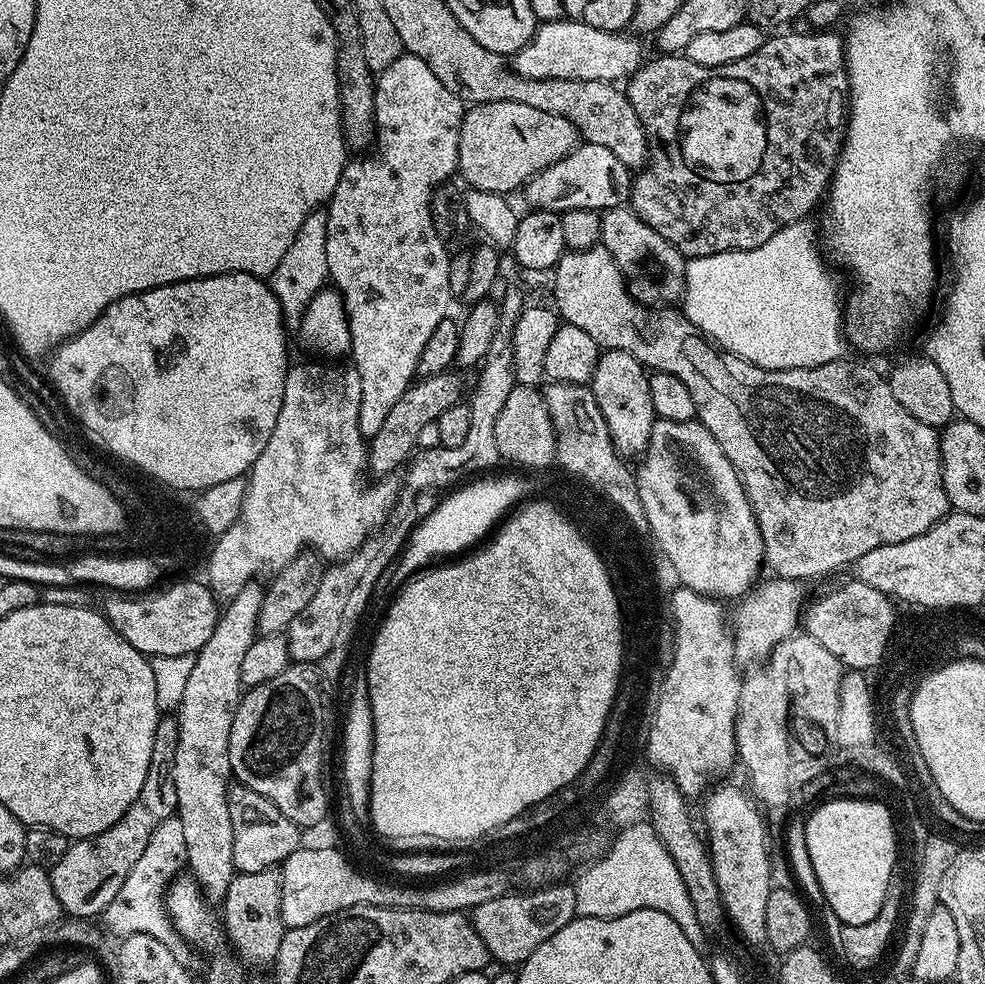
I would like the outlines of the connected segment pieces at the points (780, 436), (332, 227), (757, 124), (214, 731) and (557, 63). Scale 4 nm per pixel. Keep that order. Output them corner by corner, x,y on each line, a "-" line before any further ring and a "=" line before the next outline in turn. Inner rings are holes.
603,246
583,248
580,252
565,251
564,256
556,263
552,276
552,296
554,307
563,323
578,326
578,330
586,330
590,338
600,345
601,349
617,348
626,350
638,358
638,362
645,369
652,372
665,372
674,374
674,378
682,378
686,390
690,390
690,398
694,398
696,419
718,438
718,446
726,450
726,458
734,466
740,476
742,486
746,490
749,502
756,515
758,526
762,530
764,543
764,564
772,567
781,580
799,580
809,582
815,576
828,576
839,568
855,565
862,554
870,554
870,550
878,550
878,546
890,546
894,542
906,542
910,538
918,538
948,515
950,505
946,486
942,482
942,462
940,461
940,432
935,428
926,426
926,422
918,422
910,410
902,410
898,398
894,398
894,390
890,390
887,379
876,368
868,364
859,364
856,360
841,358
834,362
826,362
822,366
813,368
759,368
746,362
733,352
721,350
713,341
705,338
701,333
690,330
688,319
683,311
656,312
648,317
649,309
628,293
628,281
624,279
618,262
610,254
610,250
=
401,54
397,60
390,62
384,72
379,73
374,80
376,86
376,97
374,106
376,107
376,139
373,156
365,155
361,164
349,163
342,170
342,178
338,178
338,186
334,190
332,199
326,205
328,221
326,222
326,266
328,267
328,279
334,285
340,297
344,300
346,312
348,314
348,329
352,339
352,350
350,353
351,363
358,370
358,378
362,378
362,406
358,410
358,426
364,437
370,438
378,434
382,422
386,419
386,414
390,414
390,409
394,407
394,402
402,398
402,394
414,382
417,375
422,350
426,342
430,342
430,334
449,315
448,303
454,300
454,294
450,290
450,270
448,261
450,259
449,249
446,241
439,237
432,225
431,204
438,186
443,185
449,179
451,172
457,171
458,162
458,138
462,130
464,113
466,111
465,101
458,99
442,82
438,82
438,77
422,58
=
704,78
704,84
700,84
692,92
692,100
688,104
688,112
684,116
684,144
678,150
686,150
686,158
690,160
692,168
704,176
704,180
730,180
738,184
746,184
748,180
754,180
762,174
762,168
766,164
766,134
768,128
772,126
768,118
774,116
768,106
768,94
758,92
758,102
752,94
752,86
746,82
732,82
732,80
716,80
708,82
=
250,582
223,609
220,621
214,626
214,634
206,641
206,646
195,653
196,661
186,688
175,713
178,726
178,746
174,754
174,786
176,787
176,815
182,822
182,838
186,842
187,871
205,897
212,902
223,901
226,890
230,890
232,877
237,875
234,862
234,825
230,822
228,790
233,783
230,766
230,726
234,726
234,714
240,705
242,685
240,671
246,650
255,642
258,635
258,612
262,610
264,588
=
568,19
550,20
539,25
532,41
514,57
517,76
526,76
531,80
624,82
645,63
644,48
636,41
639,39
635,35
594,30
594,26
586,26
583,19

